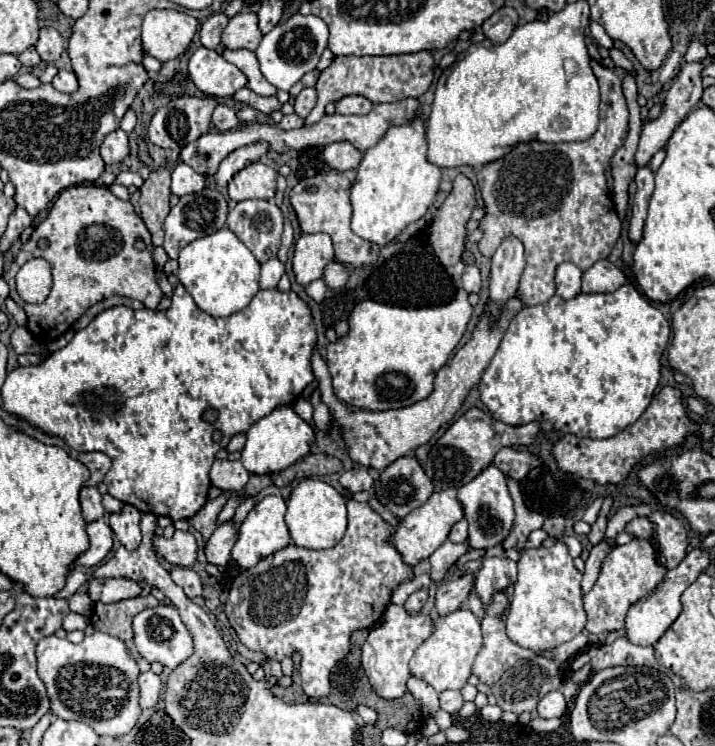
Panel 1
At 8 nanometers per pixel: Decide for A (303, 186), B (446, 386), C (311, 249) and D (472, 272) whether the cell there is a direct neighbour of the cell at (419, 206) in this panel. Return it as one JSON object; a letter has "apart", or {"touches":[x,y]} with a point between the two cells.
{"A":{"touches":[351,216]},"B":"apart","C":"apart","D":"apart"}

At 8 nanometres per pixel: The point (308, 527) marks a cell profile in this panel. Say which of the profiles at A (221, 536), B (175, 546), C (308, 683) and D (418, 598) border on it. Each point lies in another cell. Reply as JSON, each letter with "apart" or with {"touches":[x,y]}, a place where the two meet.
{"A":"apart","B":"apart","C":{"touches":[336,543]},"D":"apart"}

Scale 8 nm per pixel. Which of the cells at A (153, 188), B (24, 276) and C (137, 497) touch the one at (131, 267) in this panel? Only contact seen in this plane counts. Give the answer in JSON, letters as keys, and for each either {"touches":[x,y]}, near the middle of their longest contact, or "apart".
{"A":{"touches":[147,229]},"B":{"touches":[52,280]},"C":{"touches":[149,308]}}

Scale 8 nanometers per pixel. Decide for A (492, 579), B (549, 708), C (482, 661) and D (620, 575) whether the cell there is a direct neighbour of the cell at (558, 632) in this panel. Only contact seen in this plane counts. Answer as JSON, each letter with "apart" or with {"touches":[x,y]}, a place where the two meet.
{"A":{"touches":[516,572]},"B":"apart","C":{"touches":[514,641]},"D":{"touches":[583,606]}}

